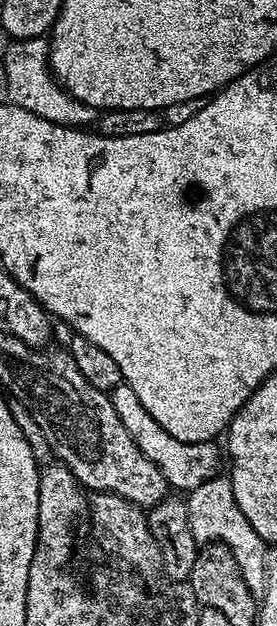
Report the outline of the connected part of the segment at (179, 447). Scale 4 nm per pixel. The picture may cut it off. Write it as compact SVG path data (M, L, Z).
M118 385L116 389L111 390L109 396L121 423L125 423L125 431L133 435L133 443L137 443L137 447L141 447L143 454L158 467L161 475L165 475L168 486L197 483L201 475L211 475L218 469L221 449L220 446L218 449L215 441L185 443L181 439L173 439L173 435L169 435L169 431L165 431L165 427L161 427L161 423L157 423L157 419L153 419L153 415L149 415L145 407L141 407L141 399L133 395L128 385Z

